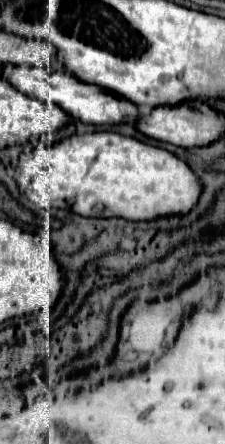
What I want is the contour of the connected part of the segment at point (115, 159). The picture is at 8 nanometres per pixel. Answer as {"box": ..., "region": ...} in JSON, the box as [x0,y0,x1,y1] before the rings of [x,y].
{"box":[16,131,202,221],"region":[[[114,131],[110,133],[90,133],[80,135],[80,149],[72,147],[70,151],[70,139],[60,141],[58,145],[46,147],[42,151],[42,145],[30,153],[22,153],[16,171],[20,175],[20,185],[24,187],[24,195],[40,205],[46,207],[48,203],[58,209],[70,209],[72,213],[84,215],[84,217],[122,217],[126,221],[154,221],[158,217],[170,217],[170,215],[188,215],[192,207],[198,203],[198,197],[202,193],[202,183],[194,175],[194,171],[178,159],[174,153],[146,145],[138,139],[118,135]]]}

